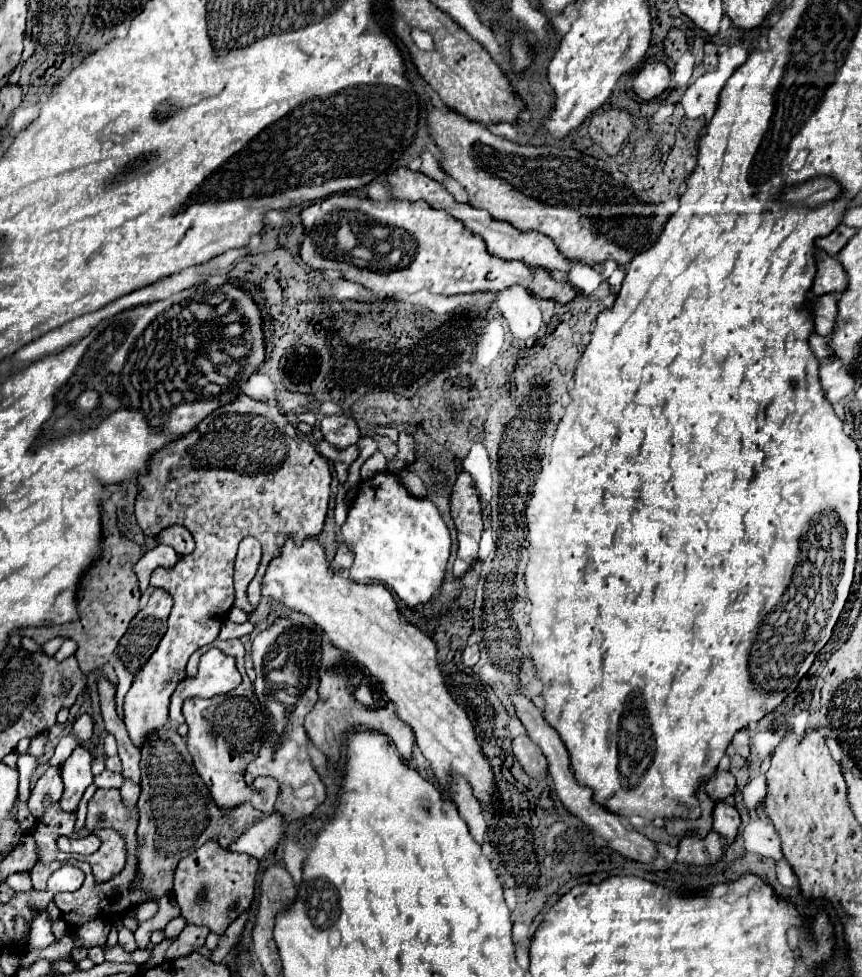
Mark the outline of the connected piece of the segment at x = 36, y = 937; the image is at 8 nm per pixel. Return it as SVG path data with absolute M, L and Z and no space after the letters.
M47 910L35 912L33 918L33 932L31 932L31 948L47 948L55 936L51 934L51 922L47 918Z

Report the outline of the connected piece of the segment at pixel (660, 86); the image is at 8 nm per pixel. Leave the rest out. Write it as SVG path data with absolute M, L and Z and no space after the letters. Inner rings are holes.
M647 62L633 78L633 90L641 100L649 102L661 96L669 88L669 82L671 70L665 62Z

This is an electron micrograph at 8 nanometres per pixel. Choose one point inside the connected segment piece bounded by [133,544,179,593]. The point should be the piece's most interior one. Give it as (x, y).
(163, 556)

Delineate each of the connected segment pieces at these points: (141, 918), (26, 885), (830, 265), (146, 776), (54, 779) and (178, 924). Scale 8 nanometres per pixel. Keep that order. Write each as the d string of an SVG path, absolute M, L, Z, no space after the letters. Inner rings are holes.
M149 901L146 903L139 904L137 906L137 920L139 922L144 922L151 918L155 912L158 910L158 905L154 901Z
M17 872L11 874L5 881L15 892L28 892L33 886L30 872Z
M821 250L815 254L815 260L817 260L817 276L811 286L811 292L815 296L841 294L845 290L845 270L841 262Z
M165 726L151 732L141 744L141 796L139 796L139 872L137 886L153 892L157 898L173 890L173 872L181 858L193 854L207 840L217 840L221 846L235 842L247 828L263 818L251 804L237 808L217 808L209 790L187 752L187 742L179 732Z
M49 766L47 772L39 778L39 782L35 784L35 788L31 790L31 798L29 798L29 810L33 814L35 820L41 820L41 812L45 810L45 800L59 800L63 794L63 782L59 776L59 768Z
M179 916L179 918L175 918L175 920L171 920L169 924L167 924L167 938L175 938L177 940L177 936L183 932L183 928L187 926L187 922L185 922L185 918L183 916Z

